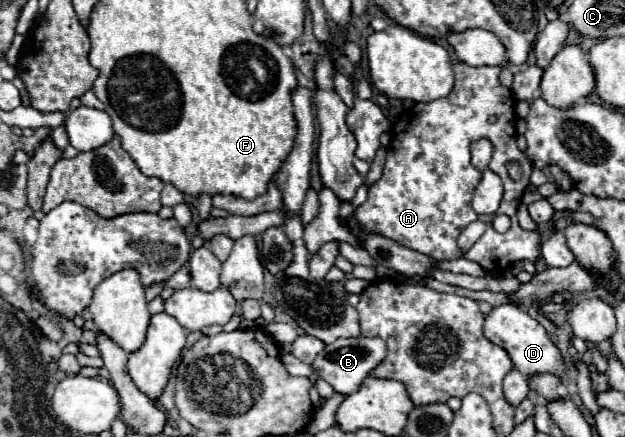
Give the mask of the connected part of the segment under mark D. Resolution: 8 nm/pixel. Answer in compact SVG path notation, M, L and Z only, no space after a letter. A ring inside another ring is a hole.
M504 304L504 306L496 306L484 322L484 336L498 344L500 348L504 348L514 364L514 368L518 368L522 374L526 376L536 376L536 374L554 374L562 380L566 380L566 362L564 356L560 354L558 346L552 342L552 338L548 336L546 328L534 320L530 314L526 314L524 310L520 310L514 304Z

